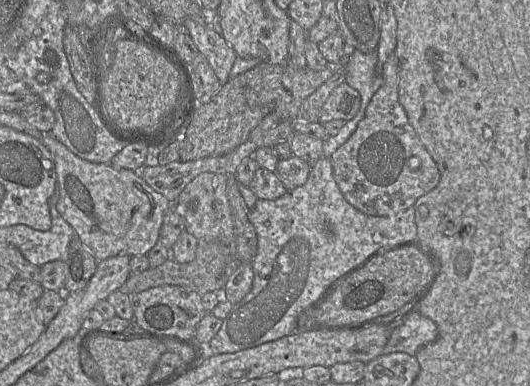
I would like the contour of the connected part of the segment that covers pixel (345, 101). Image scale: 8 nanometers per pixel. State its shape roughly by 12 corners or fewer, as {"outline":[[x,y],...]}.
{"outline":[[346,82],[321,108],[319,122],[349,121],[358,113],[360,94]]}

